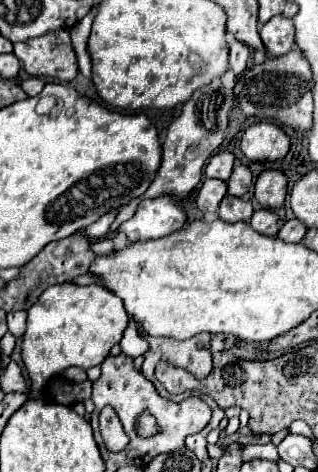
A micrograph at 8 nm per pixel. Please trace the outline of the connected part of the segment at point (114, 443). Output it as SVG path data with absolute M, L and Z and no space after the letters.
M104 407L99 414L99 428L103 442L109 452L121 452L129 444L129 436L123 432L122 424L112 407Z

